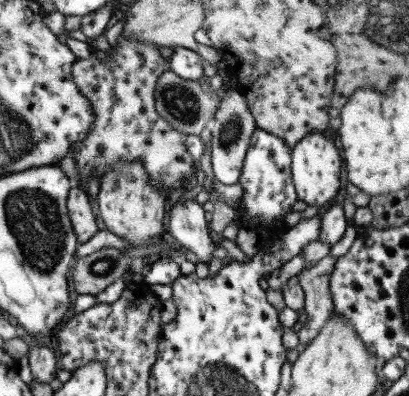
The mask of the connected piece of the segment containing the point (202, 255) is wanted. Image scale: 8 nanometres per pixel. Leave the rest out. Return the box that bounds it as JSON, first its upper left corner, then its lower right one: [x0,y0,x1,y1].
[168,197,216,262]

